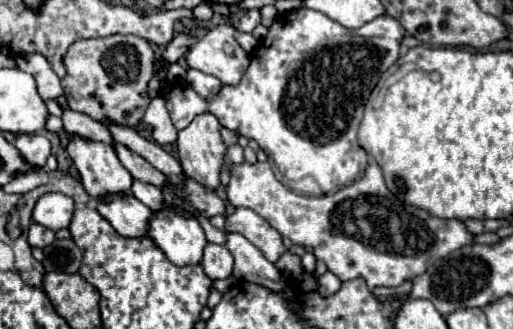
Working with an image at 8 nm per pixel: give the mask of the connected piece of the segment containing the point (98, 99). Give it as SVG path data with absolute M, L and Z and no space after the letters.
M110 35L102 39L82 39L70 45L64 65L68 75L62 79L64 97L72 111L90 115L98 121L136 127L150 103L148 81L154 77L154 51L150 43L136 35Z

